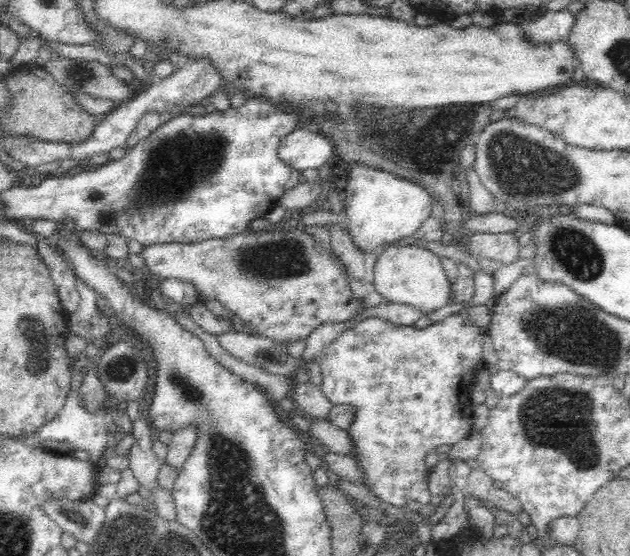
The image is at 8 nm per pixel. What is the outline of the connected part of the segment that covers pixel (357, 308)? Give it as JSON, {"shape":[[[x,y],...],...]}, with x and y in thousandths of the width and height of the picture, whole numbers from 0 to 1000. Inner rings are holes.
{"shape":[[[430,408],[417,415],[395,417],[386,415],[381,421],[371,421],[371,424],[359,428],[333,428],[333,432],[311,435],[311,439],[286,439],[286,437],[263,437],[263,439],[244,439],[232,441],[225,446],[222,460],[232,466],[232,484],[230,487],[238,498],[246,498],[256,502],[263,500],[279,500],[292,507],[302,507],[308,513],[310,525],[317,527],[321,536],[316,543],[324,538],[343,536],[346,545],[368,559],[384,579],[389,579],[389,586],[394,586],[394,595],[397,603],[419,604],[422,608],[435,610],[444,619],[451,619],[457,610],[487,610],[494,597],[505,590],[510,583],[516,579],[540,583],[546,579],[548,586],[556,585],[560,577],[570,577],[573,567],[579,561],[578,541],[567,538],[557,518],[554,516],[552,505],[548,502],[548,495],[540,487],[540,480],[533,477],[533,471],[527,466],[524,457],[514,451],[514,446],[505,435],[502,421],[486,421],[483,414],[468,415],[446,415],[440,410]]]}

